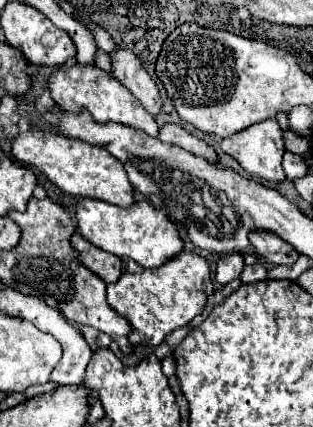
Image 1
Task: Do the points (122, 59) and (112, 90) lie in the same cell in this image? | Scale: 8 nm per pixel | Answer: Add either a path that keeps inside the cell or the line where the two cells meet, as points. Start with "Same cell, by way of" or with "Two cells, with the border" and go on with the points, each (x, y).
Two cells, with the border (112, 75), (112, 77), (115, 77), (123, 86), (126, 86), (131, 91), (136, 101), (139, 101), (140, 105), (143, 105), (143, 108), (155, 119)

